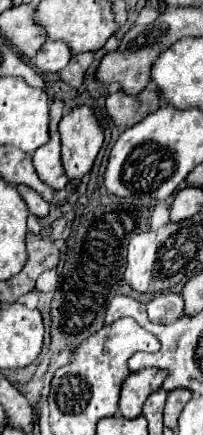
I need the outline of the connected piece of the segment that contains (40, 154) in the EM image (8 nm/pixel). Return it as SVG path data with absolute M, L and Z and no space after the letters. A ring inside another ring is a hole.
M52 101L50 105L50 139L46 145L36 149L32 153L32 163L40 179L44 179L46 185L52 189L64 189L68 185L68 177L62 171L60 163L60 137L58 137L58 121L62 119L64 103ZM62 177L62 179L60 179Z

